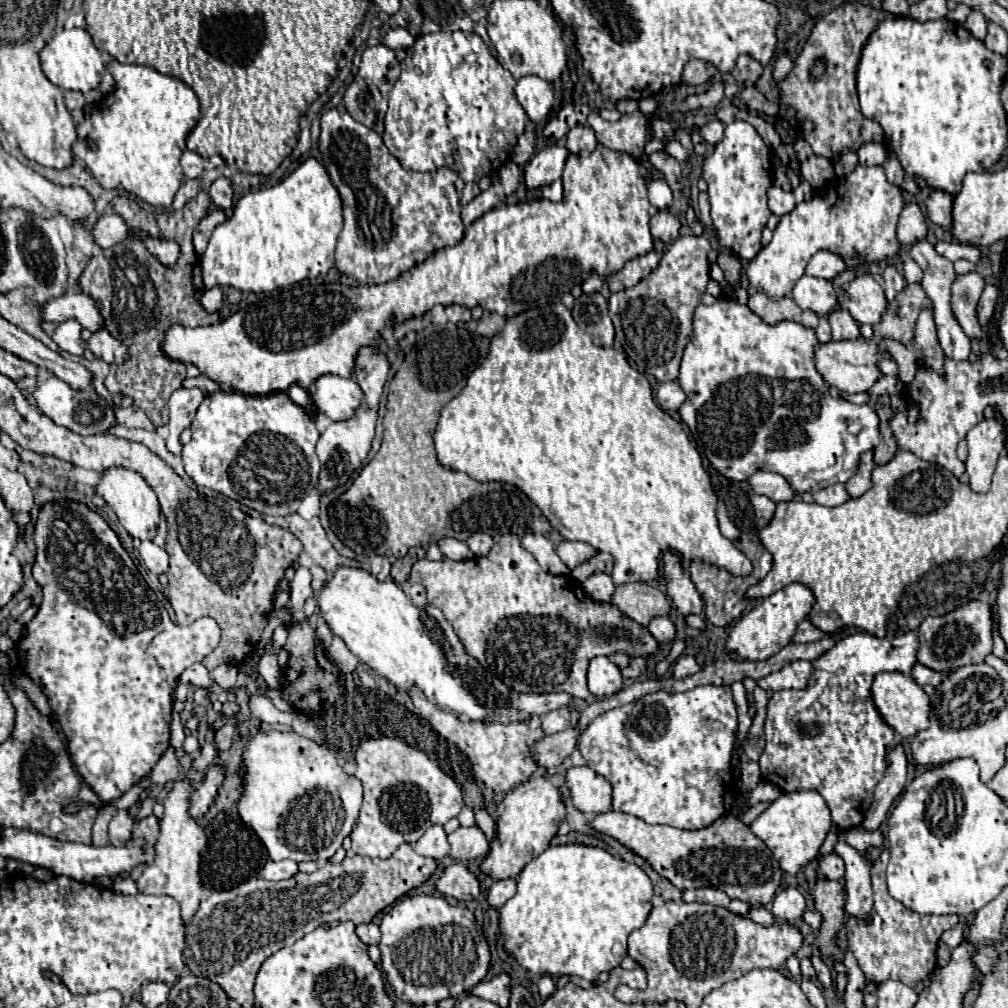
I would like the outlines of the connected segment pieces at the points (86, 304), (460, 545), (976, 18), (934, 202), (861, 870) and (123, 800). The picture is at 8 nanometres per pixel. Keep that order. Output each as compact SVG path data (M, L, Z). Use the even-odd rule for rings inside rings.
M66 294L62 298L50 300L44 306L44 322L66 320L76 320L90 332L104 328L104 318L100 314L98 302L90 294Z
M444 538L438 542L438 546L444 552L444 556L450 560L466 560L466 558L474 556L474 554L470 554L470 548L464 542L458 542L454 538Z
M978 10L970 12L970 16L966 18L964 26L966 26L966 30L970 30L970 34L974 38L978 38L978 40L984 40L986 38L986 26L988 24L986 24L986 18L982 14L978 14Z
M932 190L928 194L928 198L924 200L926 210L928 210L928 218L936 226L942 226L944 230L952 228L952 202L954 202L954 198L942 190Z
M838 842L834 846L834 852L844 860L846 864L846 914L850 918L860 920L862 924L870 922L870 910L872 910L872 884L870 884L870 862L866 860L866 854L860 854L846 842Z
M132 786L124 796L120 796L118 800L111 801L110 805L115 808L130 808L134 802L138 802L138 800L140 800L140 798L138 798L138 796L140 796L140 792L142 792L142 790L140 790L138 786Z

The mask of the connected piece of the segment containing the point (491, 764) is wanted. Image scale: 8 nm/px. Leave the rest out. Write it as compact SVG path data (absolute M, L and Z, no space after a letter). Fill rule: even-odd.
M418 686L410 688L410 698L414 706L420 710L424 718L432 724L432 728L444 736L448 742L456 744L472 762L474 778L482 782L486 788L492 788L494 792L508 792L514 790L518 784L526 782L538 768L534 756L532 756L532 744L544 738L544 732L540 728L540 718L528 718L526 722L462 722L458 716L448 714L444 710L438 710L420 690Z

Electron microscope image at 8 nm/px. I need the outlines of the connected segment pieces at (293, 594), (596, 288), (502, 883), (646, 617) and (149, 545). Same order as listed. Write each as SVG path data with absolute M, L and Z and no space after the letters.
M298 566L296 568L296 576L292 580L292 590L290 590L290 608L292 608L292 618L290 618L290 626L296 626L298 622L306 620L304 614L304 602L308 596L314 594L312 586L312 574L306 566Z
M592 274L584 284L582 284L582 290L586 294L594 294L594 292L600 292L604 286L604 280L598 276L598 274Z
M506 878L506 880L498 880L492 884L490 892L488 892L488 904L492 908L500 908L506 900L510 900L516 894L516 878Z
M620 584L612 594L612 604L616 604L626 616L642 626L654 616L668 616L670 606L666 596L650 584Z
M142 542L140 556L152 574L160 576L160 574L168 572L168 554L166 554L166 550L158 548L154 542Z

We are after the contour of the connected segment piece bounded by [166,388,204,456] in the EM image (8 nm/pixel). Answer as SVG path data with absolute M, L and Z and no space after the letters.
M180 388L170 396L170 402L168 402L170 404L170 422L168 422L170 436L166 440L166 446L172 454L180 456L180 452L182 452L180 434L184 428L190 426L202 400L204 400L204 394L198 388L190 388L190 390Z

